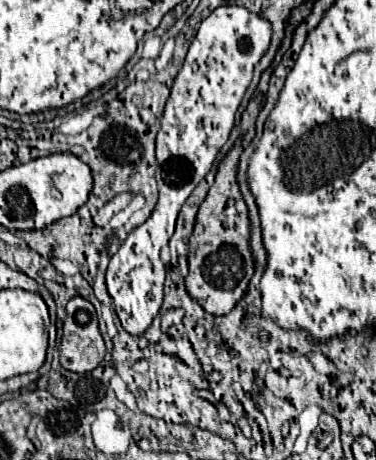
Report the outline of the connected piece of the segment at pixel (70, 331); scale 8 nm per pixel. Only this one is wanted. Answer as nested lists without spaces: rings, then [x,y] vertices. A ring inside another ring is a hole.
[[[81,296],[71,298],[67,304],[59,354],[61,366],[79,374],[97,368],[105,356],[105,344],[99,334],[95,308]]]

